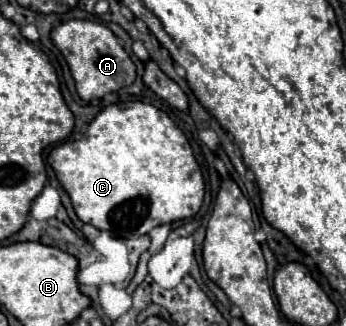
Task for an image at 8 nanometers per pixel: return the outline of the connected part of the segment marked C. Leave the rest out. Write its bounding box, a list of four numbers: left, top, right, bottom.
[47,101,205,239]

